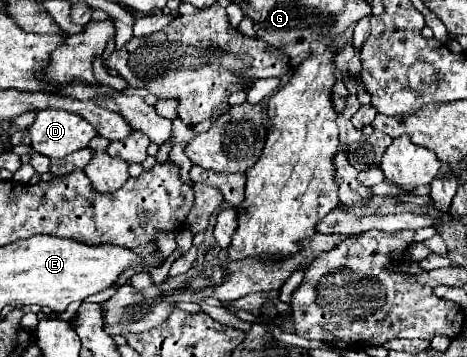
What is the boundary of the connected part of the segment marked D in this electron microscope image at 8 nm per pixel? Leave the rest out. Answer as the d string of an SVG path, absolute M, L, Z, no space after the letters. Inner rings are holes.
M45 109L37 113L29 135L31 147L37 153L49 159L63 159L65 155L87 147L97 131L75 113Z

